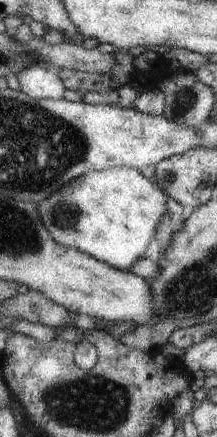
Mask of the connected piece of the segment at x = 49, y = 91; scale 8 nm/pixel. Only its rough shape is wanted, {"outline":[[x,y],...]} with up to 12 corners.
{"outline":[[34,63],[19,72],[19,88],[35,99],[63,97],[54,68]]}

